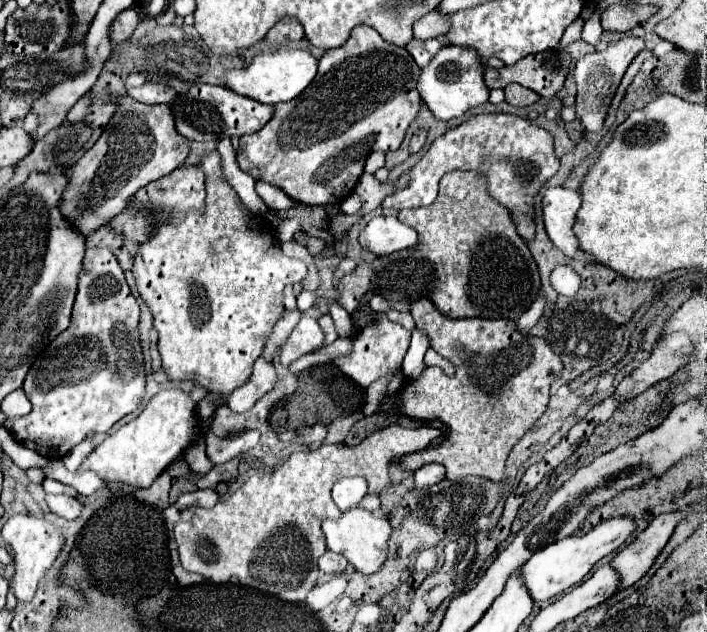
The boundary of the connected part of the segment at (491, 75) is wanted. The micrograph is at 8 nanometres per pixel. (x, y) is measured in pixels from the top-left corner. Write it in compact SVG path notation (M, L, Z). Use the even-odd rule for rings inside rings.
M549 49L527 55L511 67L485 67L485 83L489 89L499 89L509 83L519 83L541 97L555 97L563 89L569 73L571 55L563 49Z

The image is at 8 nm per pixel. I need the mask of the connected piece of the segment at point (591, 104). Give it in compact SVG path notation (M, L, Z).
M629 35L625 39L619 39L619 41L613 41L607 49L603 51L595 51L591 55L585 55L583 59L577 61L575 65L575 81L577 81L577 103L575 103L575 109L577 109L577 117L583 125L583 129L587 133L597 133L603 129L603 121L607 117L607 111L609 111L609 105L613 101L613 95L629 67L629 63L637 57L637 53L643 51L643 39L641 37L635 37L635 35Z

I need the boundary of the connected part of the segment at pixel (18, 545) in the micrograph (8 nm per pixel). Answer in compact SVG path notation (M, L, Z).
M13 515L5 525L3 525L3 539L5 543L13 549L15 557L13 557L13 567L15 573L11 577L11 585L9 589L13 591L13 595L17 597L17 601L31 601L35 595L35 589L39 585L39 581L45 577L47 569L53 565L53 561L57 559L61 545L63 545L63 533L59 527L55 527L53 523L45 521L43 517L35 517L35 515Z

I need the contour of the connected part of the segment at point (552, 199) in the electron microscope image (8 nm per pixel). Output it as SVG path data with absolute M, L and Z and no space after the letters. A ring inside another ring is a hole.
M565 187L547 189L543 195L543 221L547 235L567 257L573 257L579 249L579 239L573 233L579 205L581 195Z

